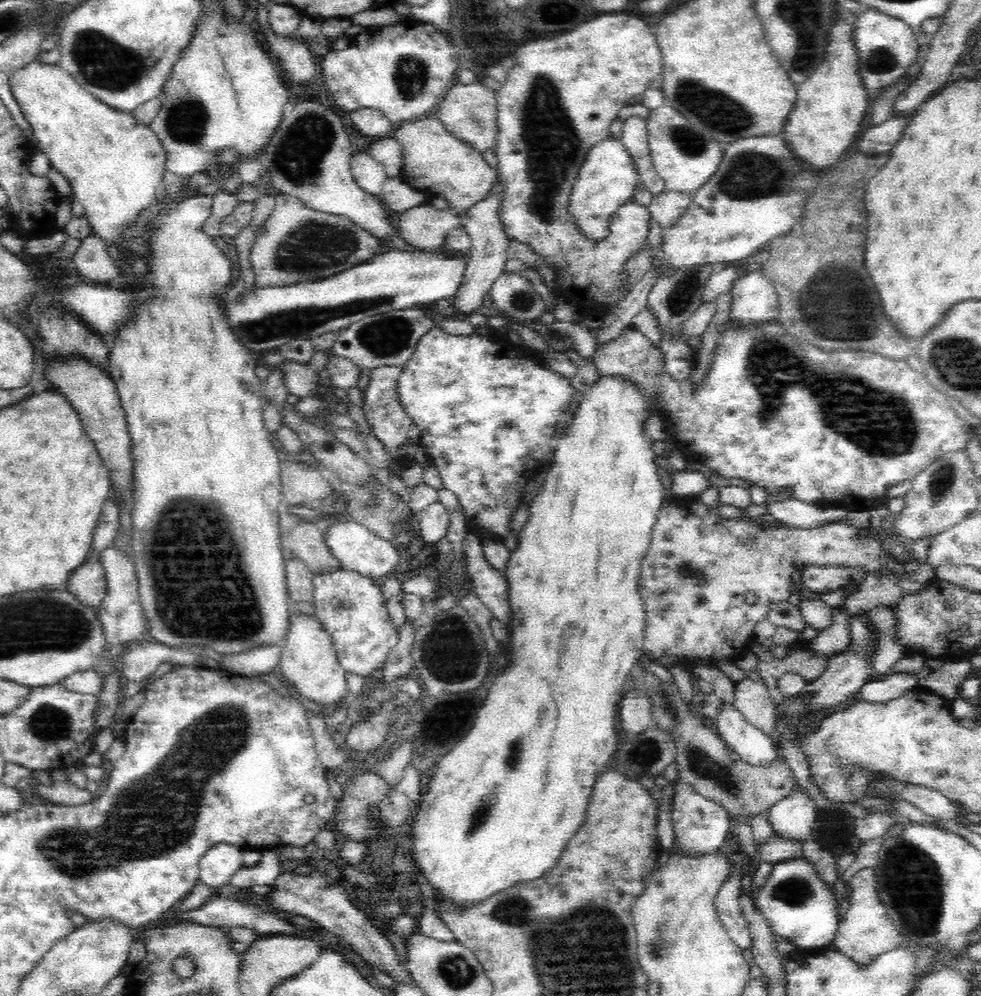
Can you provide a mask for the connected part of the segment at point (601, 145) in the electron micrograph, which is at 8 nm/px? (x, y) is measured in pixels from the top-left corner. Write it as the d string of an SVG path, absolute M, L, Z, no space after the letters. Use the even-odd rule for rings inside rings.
M610 137L597 142L589 151L570 194L568 209L582 233L594 241L609 235L611 216L640 188L640 173L620 139Z

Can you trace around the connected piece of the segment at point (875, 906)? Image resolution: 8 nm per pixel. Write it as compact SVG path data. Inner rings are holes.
M870 868L860 869L847 883L849 905L840 926L836 930L834 944L836 948L852 962L860 966L868 966L878 954L894 950L904 942L902 933L892 924L886 907L882 904L878 892L876 871Z

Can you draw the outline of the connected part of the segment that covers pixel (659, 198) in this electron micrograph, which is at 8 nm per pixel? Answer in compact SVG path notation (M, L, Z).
M664 190L664 192L654 195L648 206L651 218L660 225L660 228L668 230L678 222L678 218L686 212L688 206L692 204L692 200L692 192Z

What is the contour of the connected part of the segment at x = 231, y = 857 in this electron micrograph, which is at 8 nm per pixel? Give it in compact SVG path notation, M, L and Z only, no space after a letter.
M218 843L209 848L199 862L199 880L212 889L230 884L231 876L243 867L244 849Z

